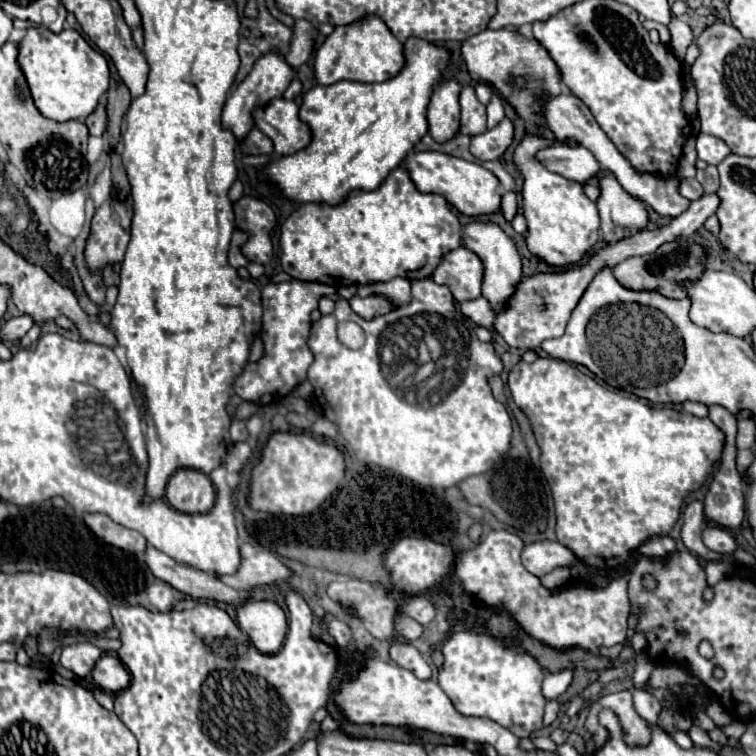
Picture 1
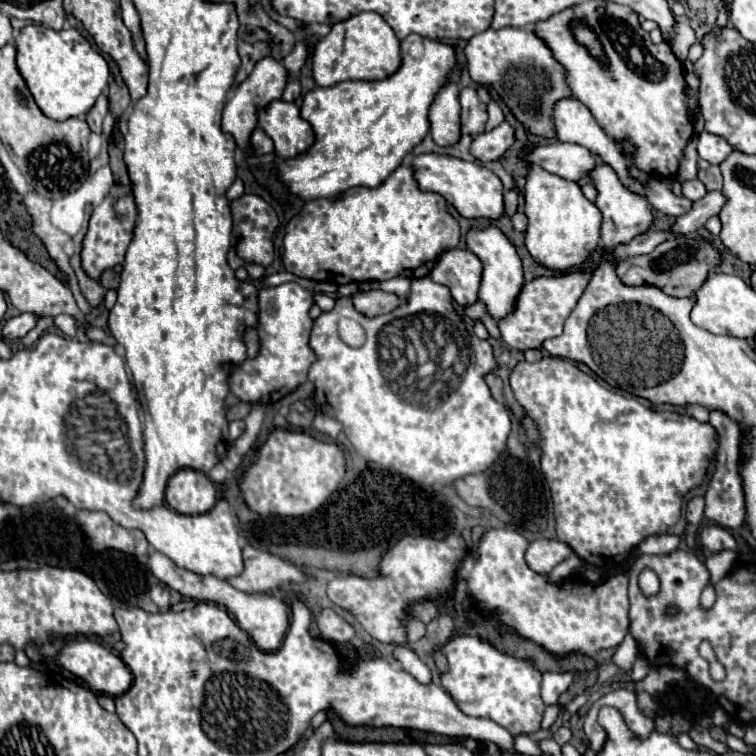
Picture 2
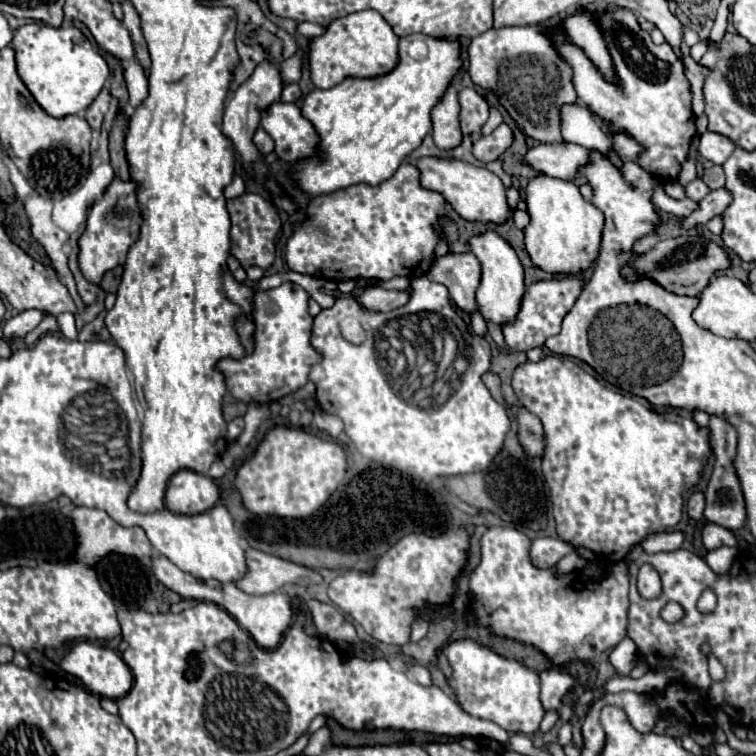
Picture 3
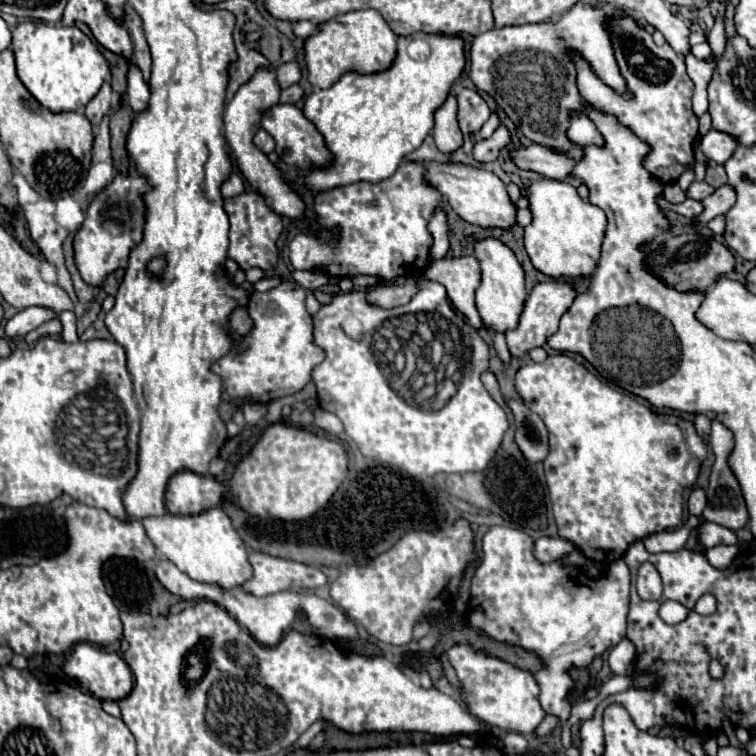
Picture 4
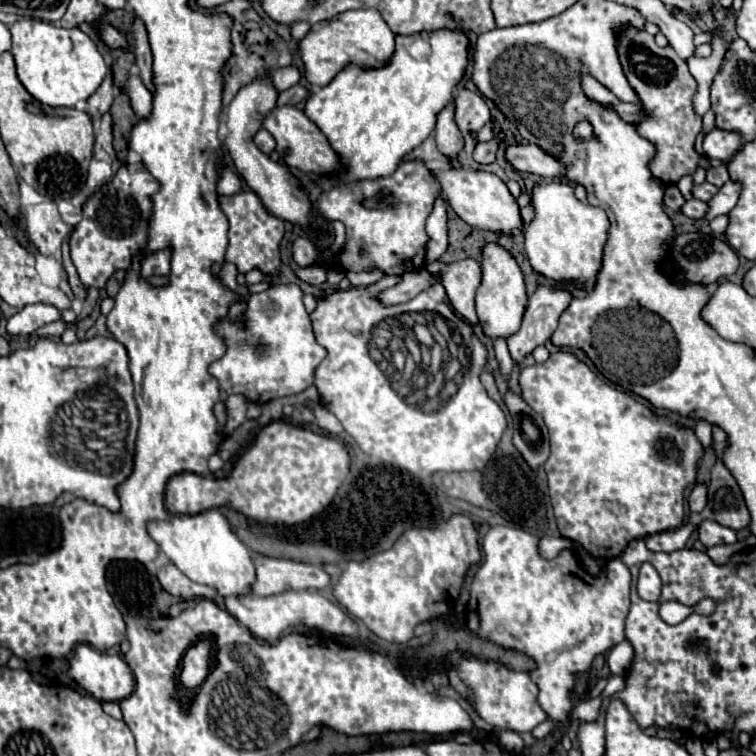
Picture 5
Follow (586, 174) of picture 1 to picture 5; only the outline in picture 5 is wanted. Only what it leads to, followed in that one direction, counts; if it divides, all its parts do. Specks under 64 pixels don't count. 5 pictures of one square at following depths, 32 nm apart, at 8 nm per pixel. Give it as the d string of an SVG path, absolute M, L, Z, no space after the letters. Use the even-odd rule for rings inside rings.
M522 144L522 146L506 146L506 160L518 172L530 172L542 178L562 178L564 166L544 154L536 144Z

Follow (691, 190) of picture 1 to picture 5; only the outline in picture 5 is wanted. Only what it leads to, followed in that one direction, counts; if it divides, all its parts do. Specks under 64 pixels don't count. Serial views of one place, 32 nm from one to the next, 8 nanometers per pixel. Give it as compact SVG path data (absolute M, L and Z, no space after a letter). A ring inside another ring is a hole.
M704 182L700 186L694 186L694 198L700 198L704 202L708 202L716 192L718 192L718 188L714 184L708 184L708 182Z

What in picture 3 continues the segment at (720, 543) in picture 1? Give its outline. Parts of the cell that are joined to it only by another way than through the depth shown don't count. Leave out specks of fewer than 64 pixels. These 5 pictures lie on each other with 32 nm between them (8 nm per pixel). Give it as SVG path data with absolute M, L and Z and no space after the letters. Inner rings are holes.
M704 524L702 528L702 544L706 550L714 550L718 546L736 546L736 536L724 528L724 526L718 526L718 524Z

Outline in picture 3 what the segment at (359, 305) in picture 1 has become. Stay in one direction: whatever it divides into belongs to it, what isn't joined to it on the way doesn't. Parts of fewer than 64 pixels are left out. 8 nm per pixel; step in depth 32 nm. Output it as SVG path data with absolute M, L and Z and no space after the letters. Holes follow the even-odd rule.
M370 286L360 294L360 302L364 308L368 310L378 310L378 312L388 312L394 308L404 306L410 300L412 288L408 286L408 292L392 292L392 290L384 290L380 286Z

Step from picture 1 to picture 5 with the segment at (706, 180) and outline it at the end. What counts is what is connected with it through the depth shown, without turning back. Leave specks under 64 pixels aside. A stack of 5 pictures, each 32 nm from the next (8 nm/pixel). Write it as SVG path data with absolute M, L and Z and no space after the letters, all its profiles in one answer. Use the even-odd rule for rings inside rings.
M720 164L720 166L710 168L710 170L706 172L706 180L708 180L710 184L714 184L714 186L720 188L724 182L730 180L730 176L728 176L728 166L726 166L726 164Z

